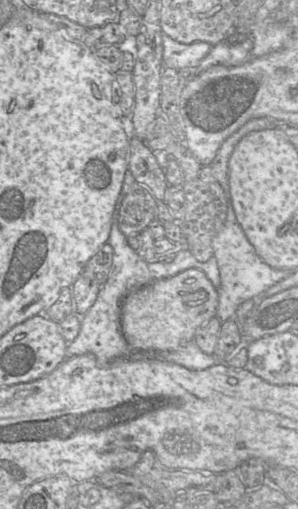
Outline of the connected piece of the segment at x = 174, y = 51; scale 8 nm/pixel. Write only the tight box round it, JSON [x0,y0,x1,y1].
[162,33,212,70]

